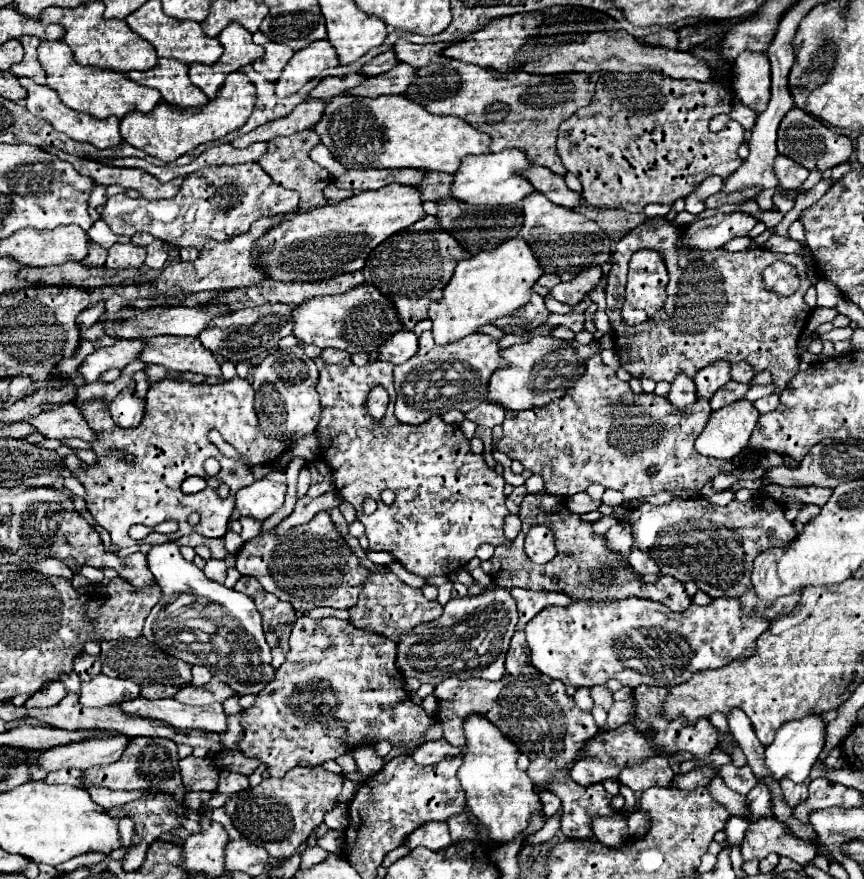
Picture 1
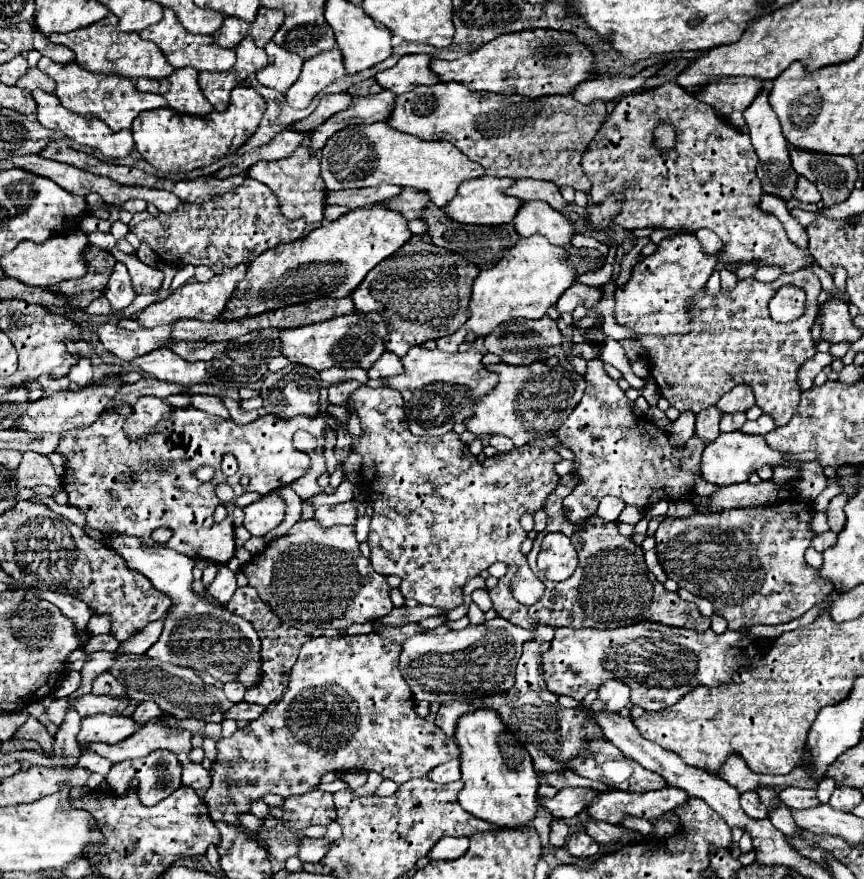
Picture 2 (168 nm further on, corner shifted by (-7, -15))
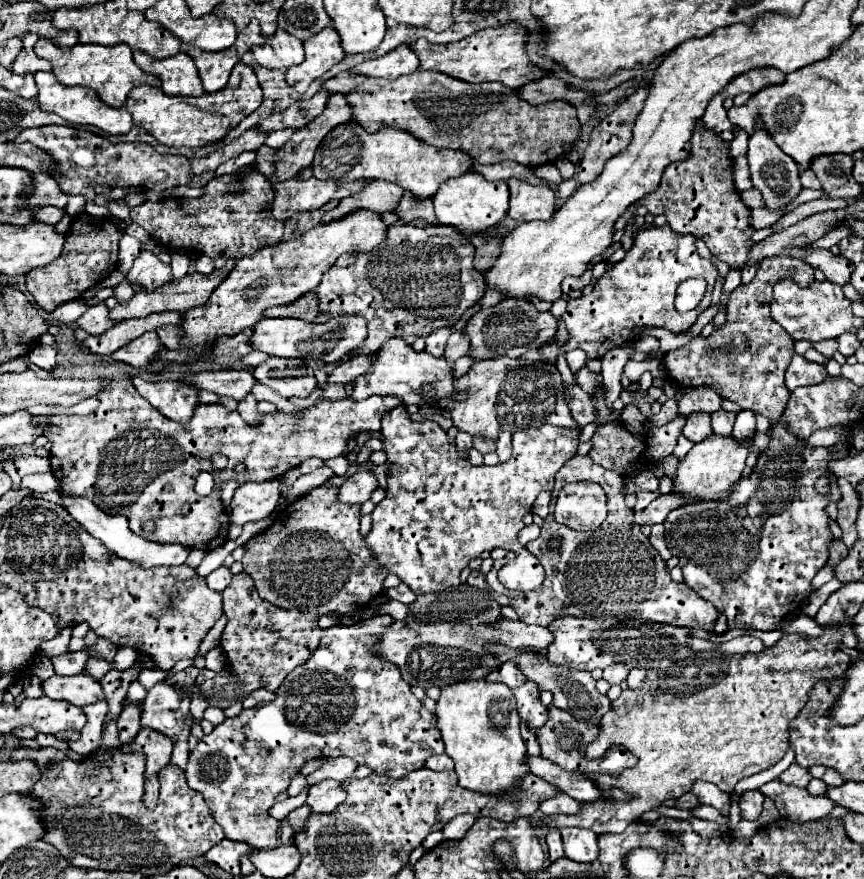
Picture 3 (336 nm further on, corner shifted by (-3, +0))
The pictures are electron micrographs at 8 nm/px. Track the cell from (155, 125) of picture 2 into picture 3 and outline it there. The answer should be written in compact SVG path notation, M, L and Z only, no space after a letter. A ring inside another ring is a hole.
M239 64L235 66L237 72L229 78L229 84L215 92L205 94L203 98L179 98L179 96L167 96L159 88L151 86L137 86L127 96L125 108L131 112L135 126L149 132L159 144L169 148L199 148L207 144L219 142L229 130L233 130L243 118L247 118L251 112L255 112L261 106L261 86L255 78L255 72Z

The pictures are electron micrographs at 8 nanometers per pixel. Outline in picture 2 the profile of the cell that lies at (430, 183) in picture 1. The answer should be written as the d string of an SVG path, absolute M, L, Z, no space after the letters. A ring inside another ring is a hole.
M409 187L403 189L395 199L385 199L383 203L377 203L385 209L401 213L407 221L419 219L423 215L423 207L429 203L427 195L419 195L419 191L411 191Z

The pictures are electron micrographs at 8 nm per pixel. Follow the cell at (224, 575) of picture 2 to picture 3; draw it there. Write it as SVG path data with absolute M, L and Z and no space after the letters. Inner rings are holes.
M219 566L219 568L213 570L205 580L207 580L207 586L209 586L209 588L221 592L221 590L225 590L225 588L229 586L231 576L233 576L233 574L231 574L231 570L229 570L227 566Z

